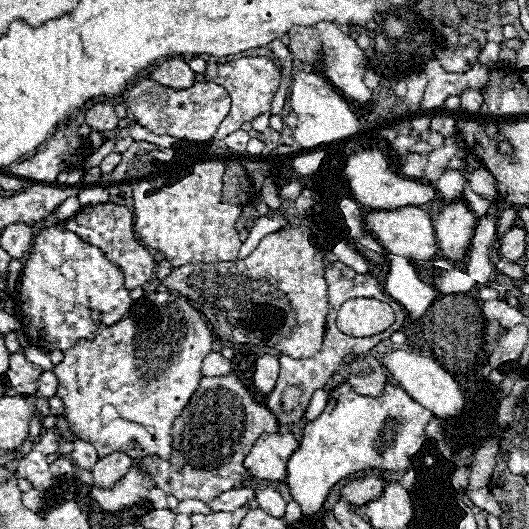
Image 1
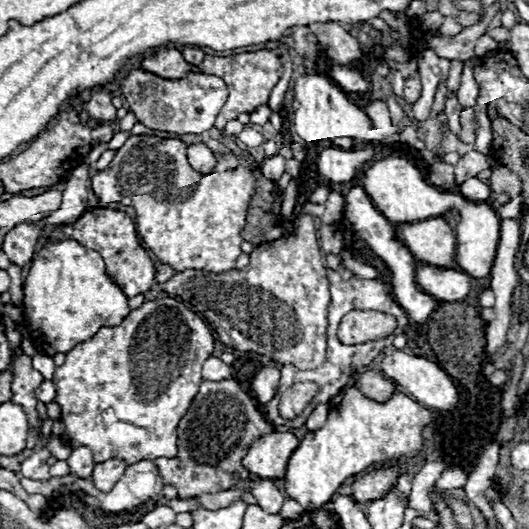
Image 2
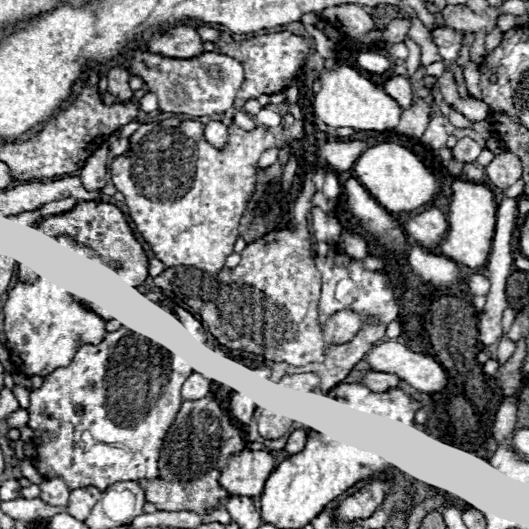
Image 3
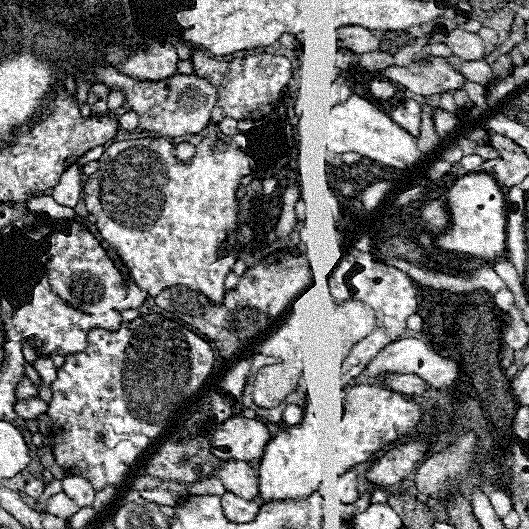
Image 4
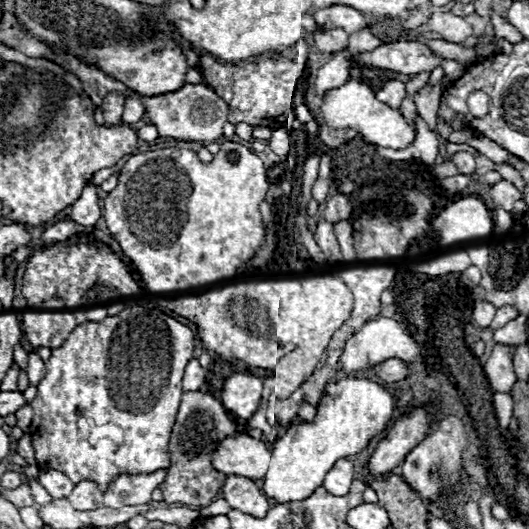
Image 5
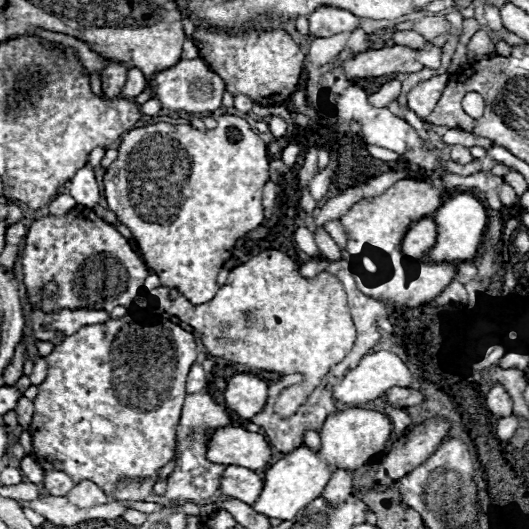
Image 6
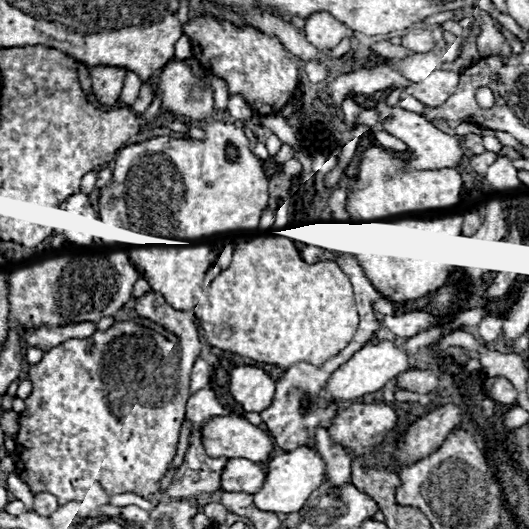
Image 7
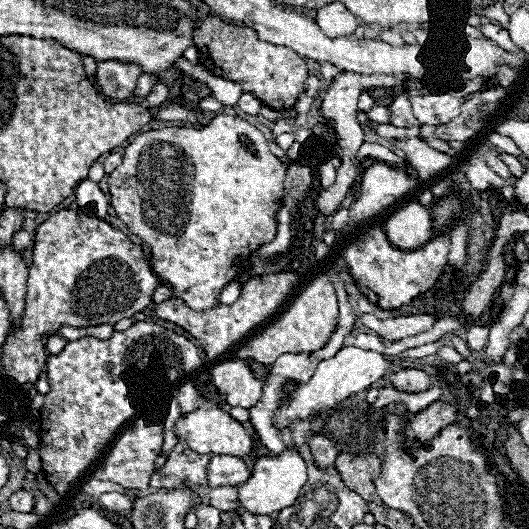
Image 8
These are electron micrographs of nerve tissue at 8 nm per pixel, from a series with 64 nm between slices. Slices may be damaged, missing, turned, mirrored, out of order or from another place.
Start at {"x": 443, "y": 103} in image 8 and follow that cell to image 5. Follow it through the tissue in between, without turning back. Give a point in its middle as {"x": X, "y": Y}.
{"x": 428, "y": 100}

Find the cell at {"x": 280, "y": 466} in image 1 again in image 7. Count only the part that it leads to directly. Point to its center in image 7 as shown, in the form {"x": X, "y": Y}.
{"x": 225, "y": 437}

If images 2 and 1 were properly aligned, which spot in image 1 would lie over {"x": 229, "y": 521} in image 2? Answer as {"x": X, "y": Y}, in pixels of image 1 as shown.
{"x": 228, "y": 524}

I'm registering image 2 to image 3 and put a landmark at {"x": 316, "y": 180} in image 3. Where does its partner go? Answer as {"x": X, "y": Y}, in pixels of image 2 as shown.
{"x": 321, "y": 189}

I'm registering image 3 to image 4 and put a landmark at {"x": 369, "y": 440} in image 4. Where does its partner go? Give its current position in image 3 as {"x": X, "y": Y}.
{"x": 347, "y": 471}

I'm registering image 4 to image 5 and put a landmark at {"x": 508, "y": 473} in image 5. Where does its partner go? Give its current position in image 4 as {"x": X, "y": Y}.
{"x": 524, "y": 485}

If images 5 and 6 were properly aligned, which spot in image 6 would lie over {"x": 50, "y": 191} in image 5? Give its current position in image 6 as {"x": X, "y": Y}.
{"x": 50, "y": 166}

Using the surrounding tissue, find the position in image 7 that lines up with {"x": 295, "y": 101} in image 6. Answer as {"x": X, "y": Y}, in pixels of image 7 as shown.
{"x": 291, "y": 115}

